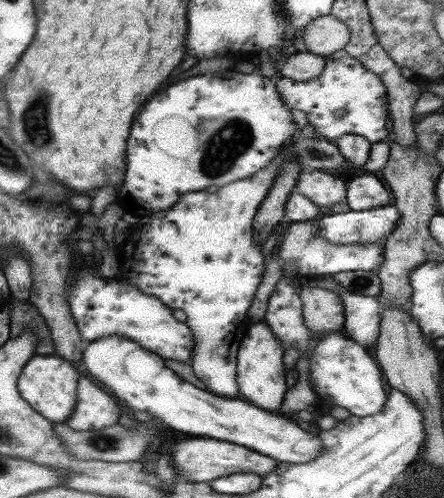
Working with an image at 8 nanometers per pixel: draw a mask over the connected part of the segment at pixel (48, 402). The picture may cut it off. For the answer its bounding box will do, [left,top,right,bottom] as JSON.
[16,357,79,424]

